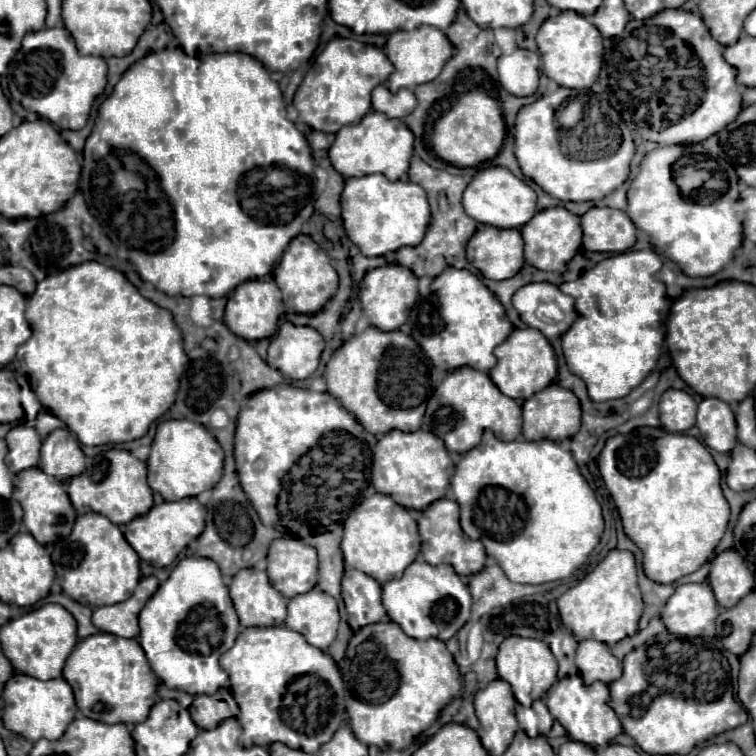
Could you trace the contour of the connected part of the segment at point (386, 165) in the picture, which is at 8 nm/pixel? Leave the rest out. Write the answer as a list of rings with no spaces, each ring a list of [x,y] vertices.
[[[372,109],[360,119],[360,123],[346,125],[336,133],[336,141],[332,143],[328,155],[334,169],[344,177],[382,173],[390,181],[398,181],[408,171],[412,159],[412,145],[414,145],[414,135],[404,125],[402,119],[390,119],[380,111]]]

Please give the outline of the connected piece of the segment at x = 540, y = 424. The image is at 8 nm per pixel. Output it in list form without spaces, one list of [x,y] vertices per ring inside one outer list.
[[[550,383],[546,389],[538,391],[538,395],[532,395],[522,405],[524,421],[522,421],[522,435],[526,441],[538,441],[538,439],[552,439],[552,441],[564,441],[578,433],[580,429],[580,401],[572,391],[566,391],[558,383]]]

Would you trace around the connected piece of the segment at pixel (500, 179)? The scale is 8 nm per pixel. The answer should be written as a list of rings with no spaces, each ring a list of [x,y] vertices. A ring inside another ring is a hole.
[[[484,167],[478,169],[474,179],[468,183],[462,197],[464,211],[484,225],[494,225],[502,229],[520,229],[536,213],[536,193],[522,179],[514,177],[506,167]]]

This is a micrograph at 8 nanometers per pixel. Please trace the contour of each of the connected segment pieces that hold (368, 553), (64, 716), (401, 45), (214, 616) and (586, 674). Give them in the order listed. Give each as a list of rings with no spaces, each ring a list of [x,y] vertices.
[[[374,493],[372,497],[364,499],[344,523],[342,553],[346,567],[364,571],[378,583],[398,579],[404,573],[404,569],[416,559],[418,551],[420,537],[415,519],[410,517],[410,513],[404,507],[396,505],[388,495]]]
[[[14,673],[2,691],[2,701],[4,701],[4,727],[22,735],[28,741],[38,741],[38,739],[60,739],[68,727],[68,723],[76,715],[76,703],[74,703],[74,693],[70,691],[70,685],[64,679],[50,679],[50,681],[40,681],[24,673]]]
[[[422,25],[412,31],[394,31],[384,45],[384,53],[394,65],[394,71],[386,85],[392,93],[396,93],[402,87],[412,87],[436,79],[446,61],[452,57],[452,43],[446,39],[446,35],[440,29]]]
[[[184,557],[140,612],[137,640],[166,687],[190,695],[214,695],[228,681],[218,659],[234,645],[238,633],[240,623],[218,565],[212,559]]]
[[[596,639],[580,641],[576,651],[576,667],[586,685],[594,681],[612,683],[622,675],[622,663],[612,655],[610,647]]]

